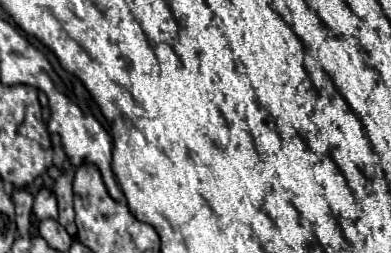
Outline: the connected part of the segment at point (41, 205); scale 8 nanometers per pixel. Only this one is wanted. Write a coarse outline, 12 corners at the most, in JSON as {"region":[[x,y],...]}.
{"region":[[44,187],[34,199],[38,219],[58,219],[58,201]]}

